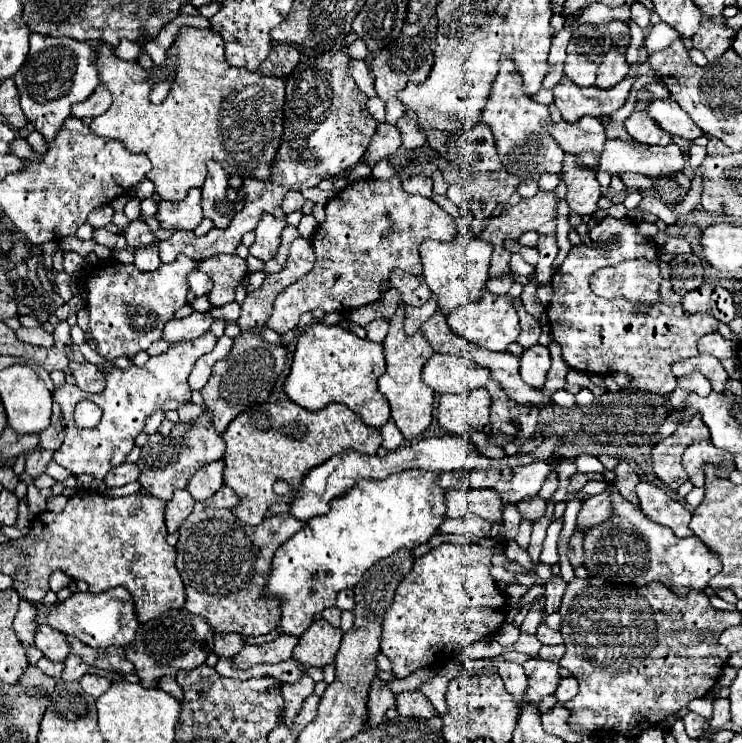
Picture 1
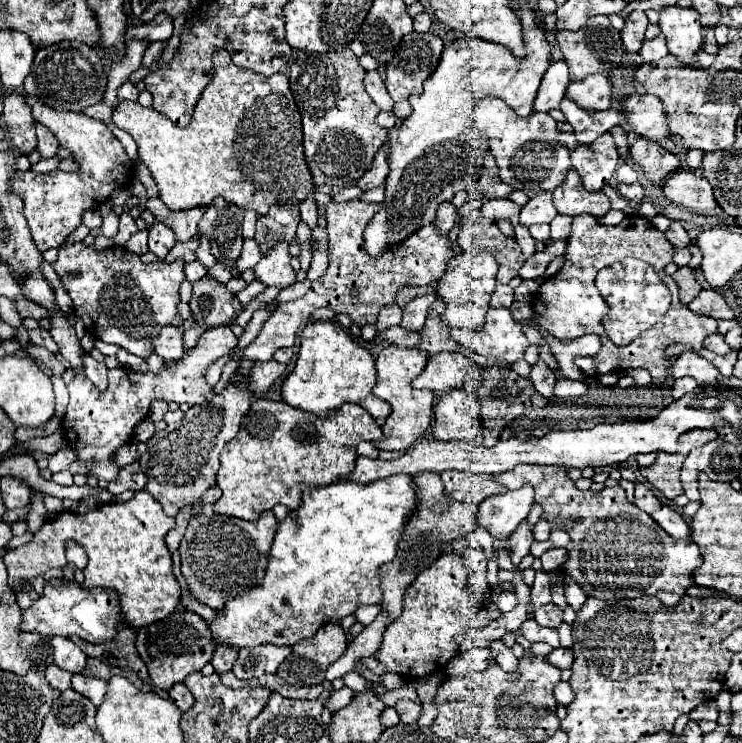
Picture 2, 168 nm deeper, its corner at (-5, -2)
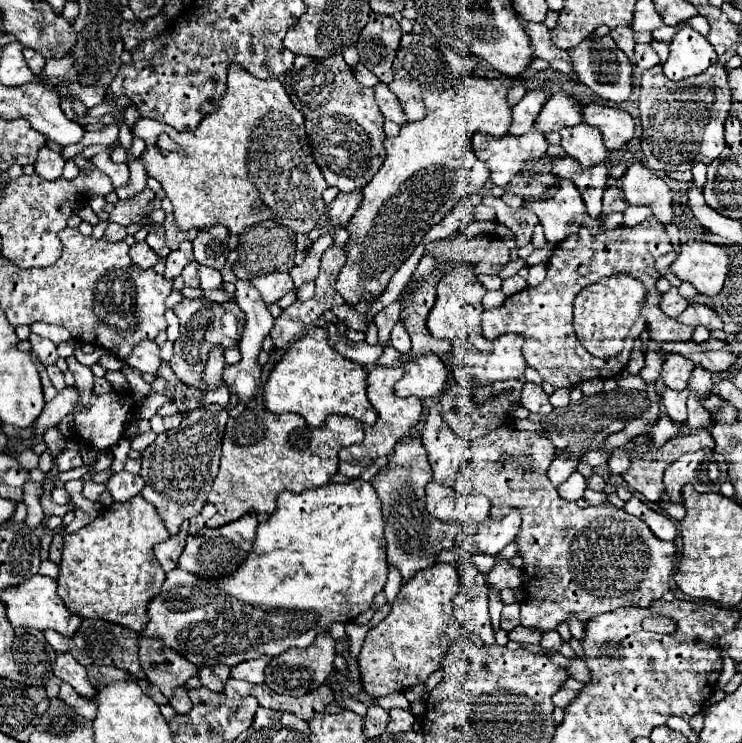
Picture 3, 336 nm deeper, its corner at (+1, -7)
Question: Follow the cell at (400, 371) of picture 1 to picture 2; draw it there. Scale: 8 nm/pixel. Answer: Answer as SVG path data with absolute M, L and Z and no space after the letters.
M384 346L380 350L380 354L376 358L378 382L372 388L372 392L392 406L392 414L382 424L384 438L380 442L374 442L378 450L406 450L412 446L412 442L422 438L422 434L430 426L434 394L432 394L432 390L414 390L410 386L412 380L422 372L422 366L426 366L426 358L428 358L428 354L422 354L416 348L408 350L408 348L400 348L400 346Z

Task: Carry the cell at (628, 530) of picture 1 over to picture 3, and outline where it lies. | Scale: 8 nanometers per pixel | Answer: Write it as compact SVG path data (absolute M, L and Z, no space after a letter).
M502 425L496 431L488 433L484 439L476 439L470 443L472 455L460 471L456 489L460 493L486 495L492 503L490 515L502 517L510 507L522 509L522 529L516 537L520 545L520 555L524 557L522 587L526 597L524 597L524 603L520 605L522 625L536 627L540 631L550 631L550 629L556 629L558 623L568 621L572 613L576 613L578 619L586 623L590 617L606 611L614 611L618 607L630 607L630 605L650 607L652 601L662 599L662 595L670 591L670 577L676 565L674 543L656 539L656 535L652 535L652 531L646 527L642 519L636 519L634 515L628 515L610 503L582 509L576 503L562 499L542 469L522 471L516 465L500 465L498 459L502 457L502 445L514 445L514 447L522 445L520 451L526 453L524 445L528 445L528 451L532 451L534 445L552 445L552 441L540 437L538 433L518 431L512 425Z

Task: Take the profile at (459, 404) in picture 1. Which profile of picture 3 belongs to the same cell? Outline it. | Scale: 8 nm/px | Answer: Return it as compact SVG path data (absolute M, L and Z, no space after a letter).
M436 403L422 431L422 443L428 451L434 479L446 487L454 487L460 467L466 463L468 443L458 437L442 419L442 405Z

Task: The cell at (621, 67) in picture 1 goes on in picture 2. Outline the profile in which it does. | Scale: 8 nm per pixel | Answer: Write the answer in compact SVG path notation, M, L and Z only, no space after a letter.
M592 74L580 82L570 82L566 88L570 98L582 110L608 110L612 108L612 86L606 74Z

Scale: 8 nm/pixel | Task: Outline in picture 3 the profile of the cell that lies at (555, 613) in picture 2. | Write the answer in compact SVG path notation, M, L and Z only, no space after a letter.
M544 631L540 645L542 645L544 649L548 649L548 651L558 651L558 647L562 645L562 637L558 635L558 631L548 631L548 633Z

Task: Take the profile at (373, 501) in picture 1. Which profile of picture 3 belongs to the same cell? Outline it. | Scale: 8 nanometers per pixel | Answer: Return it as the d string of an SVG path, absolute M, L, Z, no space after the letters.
M352 479L348 485L340 485L340 483L328 483L326 487L320 487L320 489L308 489L308 491L302 491L302 493L294 493L294 491L284 491L280 493L278 497L278 503L276 503L276 511L270 515L268 521L260 523L258 525L258 531L256 531L256 543L254 543L254 551L248 555L248 559L242 563L242 567L220 579L220 581L204 581L204 579L198 579L196 575L188 573L188 571L182 571L182 569L172 569L166 573L166 581L162 585L162 591L156 599L152 599L152 603L148 605L148 617L150 617L150 623L148 627L142 631L142 635L146 637L160 637L170 649L174 649L176 653L184 655L188 661L192 661L194 665L198 667L204 667L204 665L218 665L218 663L224 663L224 665L238 665L242 661L250 661L250 659L256 659L260 655L280 655L292 647L308 647L316 635L328 631L328 627L332 623L348 623L350 619L358 617L360 613L368 611L376 593L380 593L386 585L386 573L388 573L388 565L382 565L382 547L384 547L384 535L382 535L382 503L380 503L380 497L376 495L376 489L372 487L372 483L368 481L362 481L362 479Z

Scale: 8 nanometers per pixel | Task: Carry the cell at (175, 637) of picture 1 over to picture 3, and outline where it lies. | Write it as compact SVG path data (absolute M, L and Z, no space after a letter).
M142 635L138 655L140 667L146 673L148 681L154 683L168 699L174 695L176 687L186 685L186 681L198 673L198 667L194 663L188 663L184 655L176 655L176 651L164 647L160 639Z

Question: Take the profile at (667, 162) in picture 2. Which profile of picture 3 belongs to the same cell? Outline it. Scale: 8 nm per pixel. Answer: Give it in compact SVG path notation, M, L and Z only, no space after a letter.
M632 163L622 177L622 191L630 205L650 207L660 223L672 221L672 191L666 179L658 177L650 167Z

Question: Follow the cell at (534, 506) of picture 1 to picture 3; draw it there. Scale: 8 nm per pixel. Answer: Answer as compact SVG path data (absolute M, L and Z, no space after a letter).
M498 559L494 569L488 573L488 583L496 589L506 589L506 587L520 587L524 579L522 569L514 567L510 559Z

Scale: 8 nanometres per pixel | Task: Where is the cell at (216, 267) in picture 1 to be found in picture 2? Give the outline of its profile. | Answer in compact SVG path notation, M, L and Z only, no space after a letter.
M212 278L194 282L190 308L194 322L206 328L230 326L242 312L242 304L238 302L238 298Z

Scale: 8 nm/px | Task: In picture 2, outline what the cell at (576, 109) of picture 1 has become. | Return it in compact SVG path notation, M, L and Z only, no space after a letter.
M566 98L562 100L560 110L564 112L566 120L574 128L578 144L584 144L584 146L592 144L598 136L606 134L612 126L616 126L622 120L622 112L616 108L590 114L588 110L578 110L574 102L566 102Z

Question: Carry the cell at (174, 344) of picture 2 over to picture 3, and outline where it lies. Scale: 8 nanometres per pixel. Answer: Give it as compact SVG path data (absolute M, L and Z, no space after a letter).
M144 341L138 347L134 347L134 353L124 363L138 369L140 373L156 373L162 363L160 347L154 341Z

